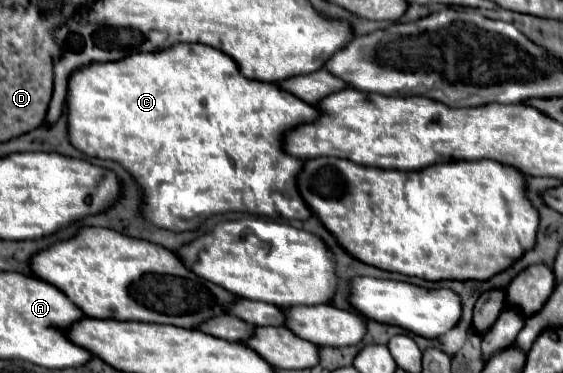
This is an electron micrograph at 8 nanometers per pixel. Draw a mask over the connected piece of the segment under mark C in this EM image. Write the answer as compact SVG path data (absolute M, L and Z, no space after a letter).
M177 43L175 47L169 47L165 51L153 51L153 53L135 53L129 57L123 57L119 61L94 62L81 71L75 71L69 77L69 135L71 143L83 151L89 157L99 157L99 159L113 159L119 161L127 171L131 171L137 181L143 185L143 215L157 227L171 229L171 231L197 231L201 221L213 217L213 215L223 215L223 213L253 213L253 215L265 215L273 219L309 219L313 213L307 207L305 199L301 199L301 193L297 191L297 171L301 171L303 161L289 155L283 149L283 139L285 133L305 125L313 123L321 111L315 105L309 105L301 101L297 95L281 89L279 85L273 83L263 83L263 81L253 81L247 79L233 57L227 53L209 47L209 45L197 45L197 43Z

